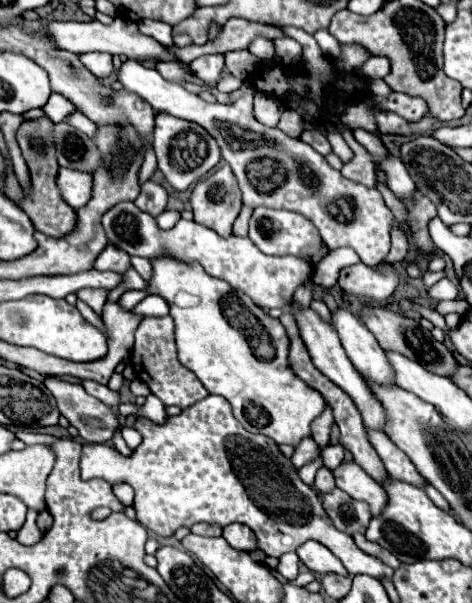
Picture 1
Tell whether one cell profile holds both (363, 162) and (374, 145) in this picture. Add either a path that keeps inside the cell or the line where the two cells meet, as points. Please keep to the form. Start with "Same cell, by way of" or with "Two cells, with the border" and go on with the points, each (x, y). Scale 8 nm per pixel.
Two cells, with the border (352, 131), (355, 140), (357, 140), (357, 142), (359, 142), (361, 146), (364, 146), (374, 156), (375, 160)

